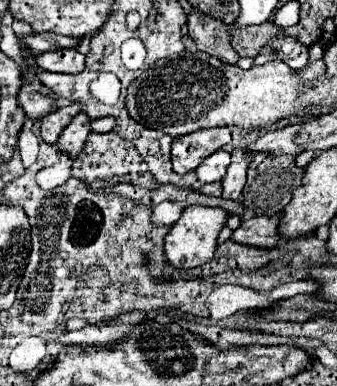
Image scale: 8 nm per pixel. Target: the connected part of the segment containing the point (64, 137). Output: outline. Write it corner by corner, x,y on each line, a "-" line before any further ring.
81,111
77,117
71,119
71,123
59,135
59,141
57,141
59,151
63,151
71,157
77,157
81,153
89,133
91,133
91,119

